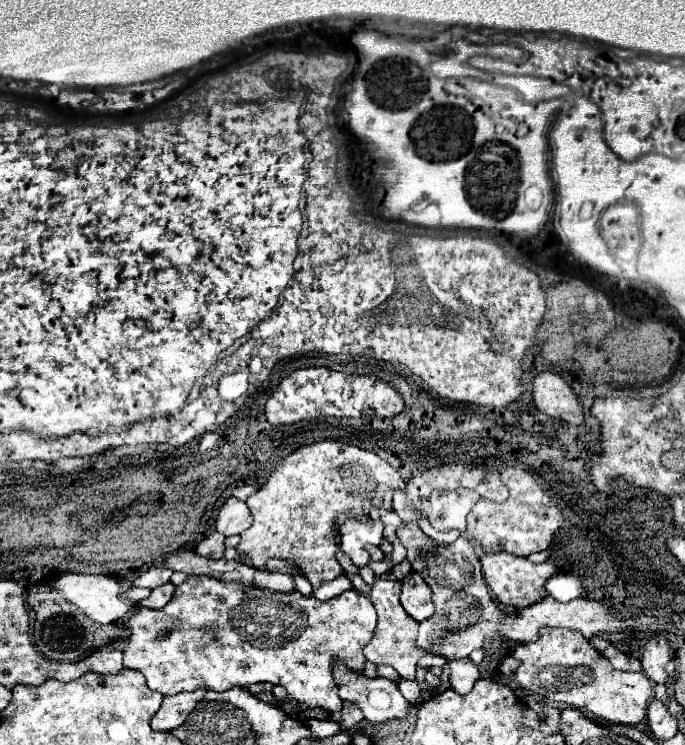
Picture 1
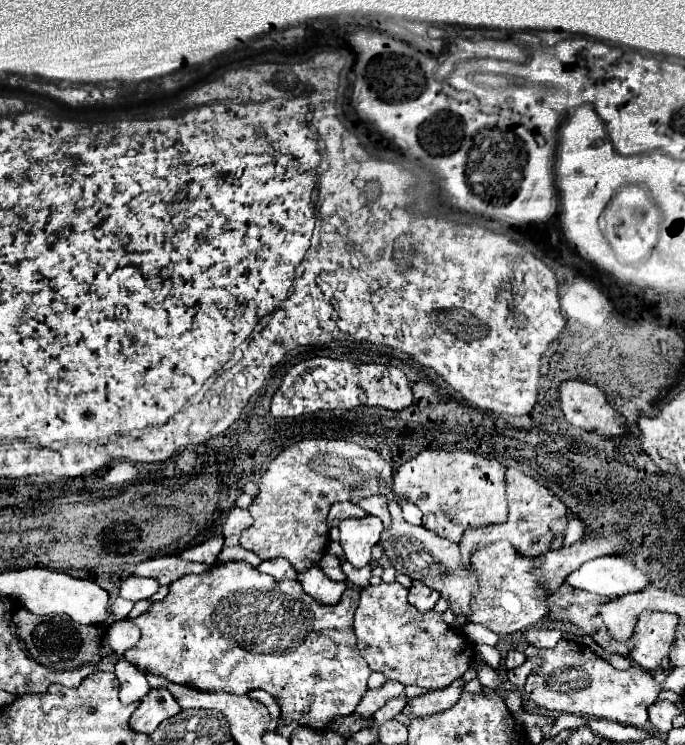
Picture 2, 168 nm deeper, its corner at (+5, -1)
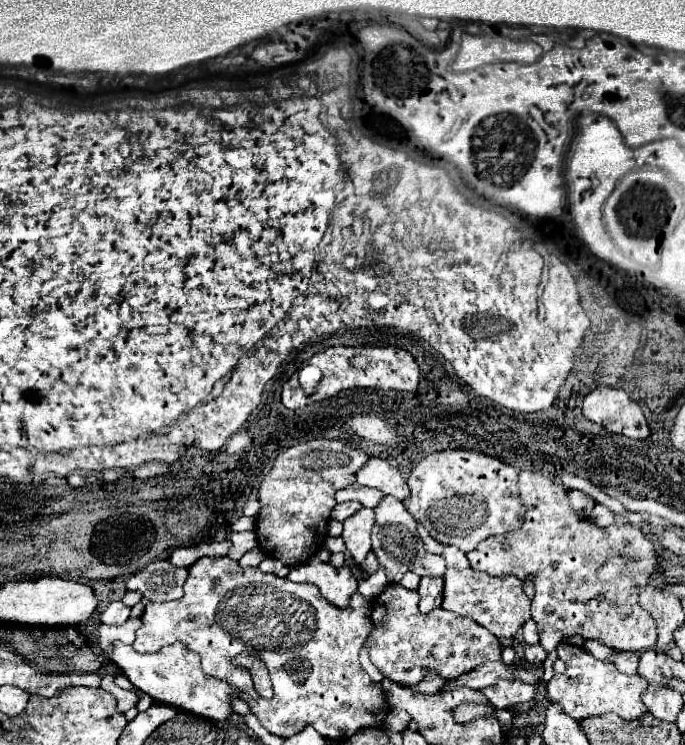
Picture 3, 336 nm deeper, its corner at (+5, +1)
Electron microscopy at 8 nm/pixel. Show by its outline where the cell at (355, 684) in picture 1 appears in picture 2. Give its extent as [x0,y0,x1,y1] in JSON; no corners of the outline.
[396,678,466,726]

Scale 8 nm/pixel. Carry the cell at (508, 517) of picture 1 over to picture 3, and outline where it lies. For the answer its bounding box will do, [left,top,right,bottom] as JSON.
[468,470,656,652]

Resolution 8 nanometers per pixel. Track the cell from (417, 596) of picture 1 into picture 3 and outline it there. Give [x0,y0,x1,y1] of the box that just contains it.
[420,578,442,612]

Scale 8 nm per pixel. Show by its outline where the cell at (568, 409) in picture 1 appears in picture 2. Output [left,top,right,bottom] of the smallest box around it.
[560,380,628,436]

